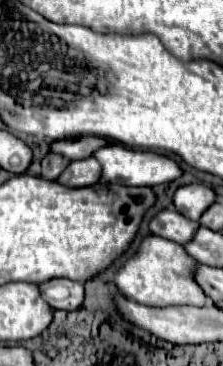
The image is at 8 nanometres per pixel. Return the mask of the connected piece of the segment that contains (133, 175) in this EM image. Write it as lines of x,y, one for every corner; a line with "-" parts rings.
105,145
105,147
99,147
93,153
93,157
101,165
103,181
123,181
123,185
155,187
155,185
175,181
177,177
181,177
181,169
173,159
169,159
165,155
157,155
153,151
139,151
139,149
129,149
123,145

